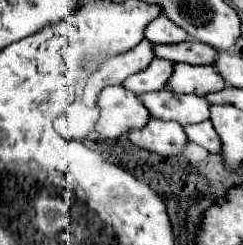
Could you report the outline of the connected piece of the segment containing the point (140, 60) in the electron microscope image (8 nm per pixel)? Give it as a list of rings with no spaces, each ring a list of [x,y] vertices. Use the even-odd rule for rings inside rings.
[[[142,40],[136,48],[124,52],[124,54],[112,56],[104,64],[100,64],[100,68],[88,78],[88,82],[82,90],[82,96],[84,96],[82,102],[86,106],[96,106],[98,92],[102,88],[112,86],[112,84],[122,84],[128,76],[144,70],[150,64],[150,60],[154,58],[152,48],[154,46],[148,40]]]

